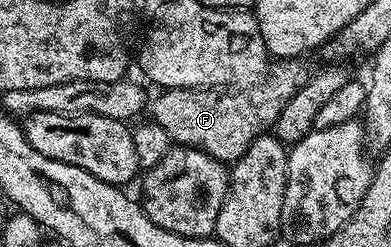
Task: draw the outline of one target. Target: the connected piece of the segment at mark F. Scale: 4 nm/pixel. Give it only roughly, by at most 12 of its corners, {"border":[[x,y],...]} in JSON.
{"border":[[277,59],[235,90],[166,88],[150,119],[169,141],[234,162],[302,83]]}

